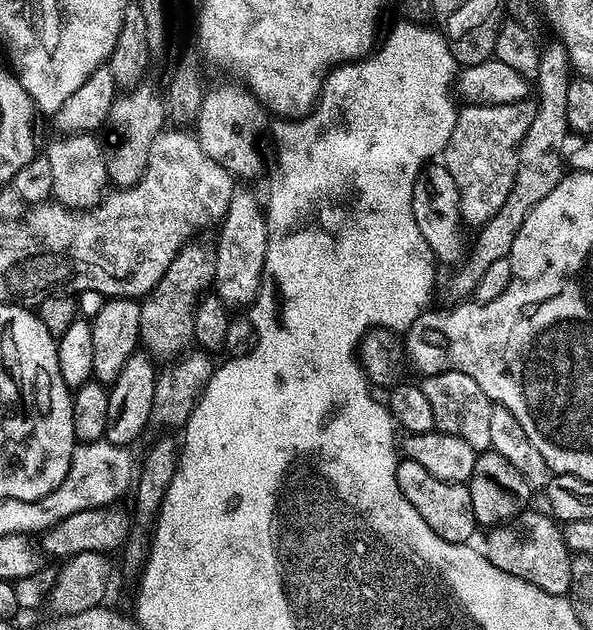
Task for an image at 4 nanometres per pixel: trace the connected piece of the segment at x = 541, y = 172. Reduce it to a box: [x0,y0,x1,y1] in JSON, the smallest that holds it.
[456,45,570,299]

